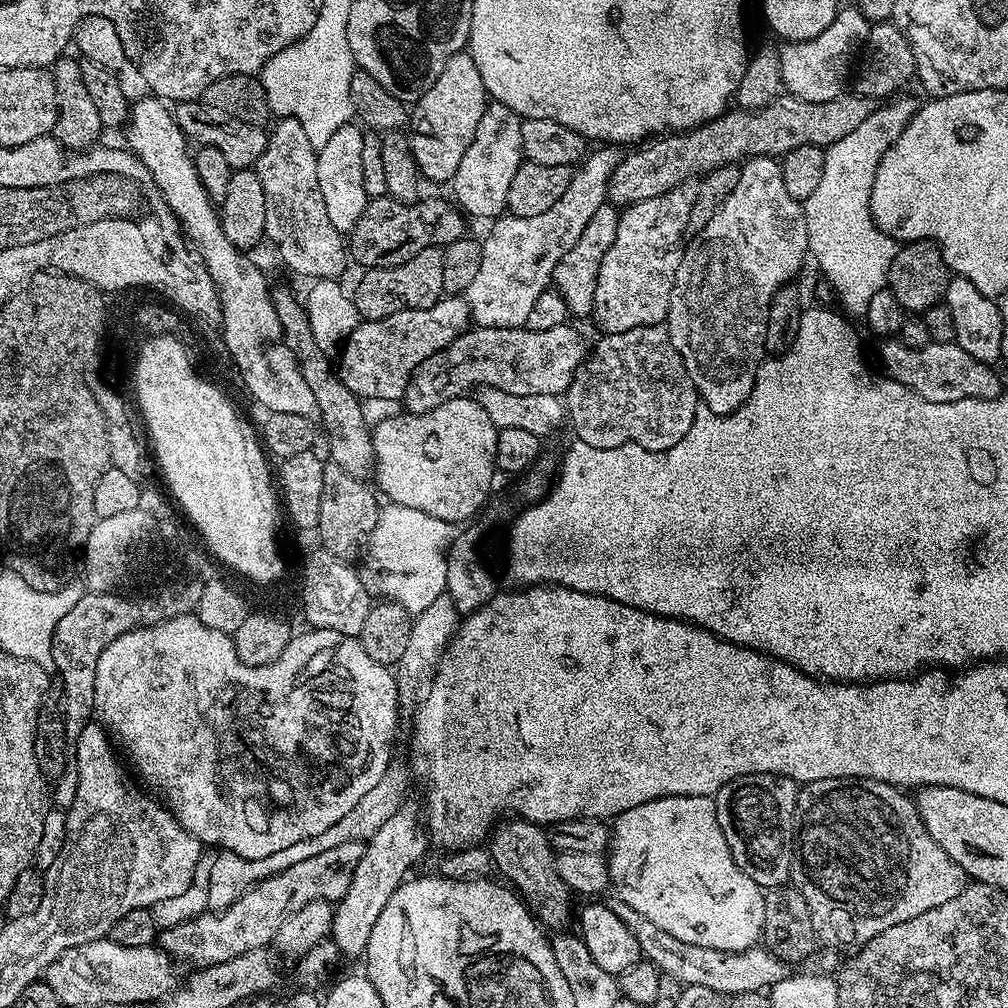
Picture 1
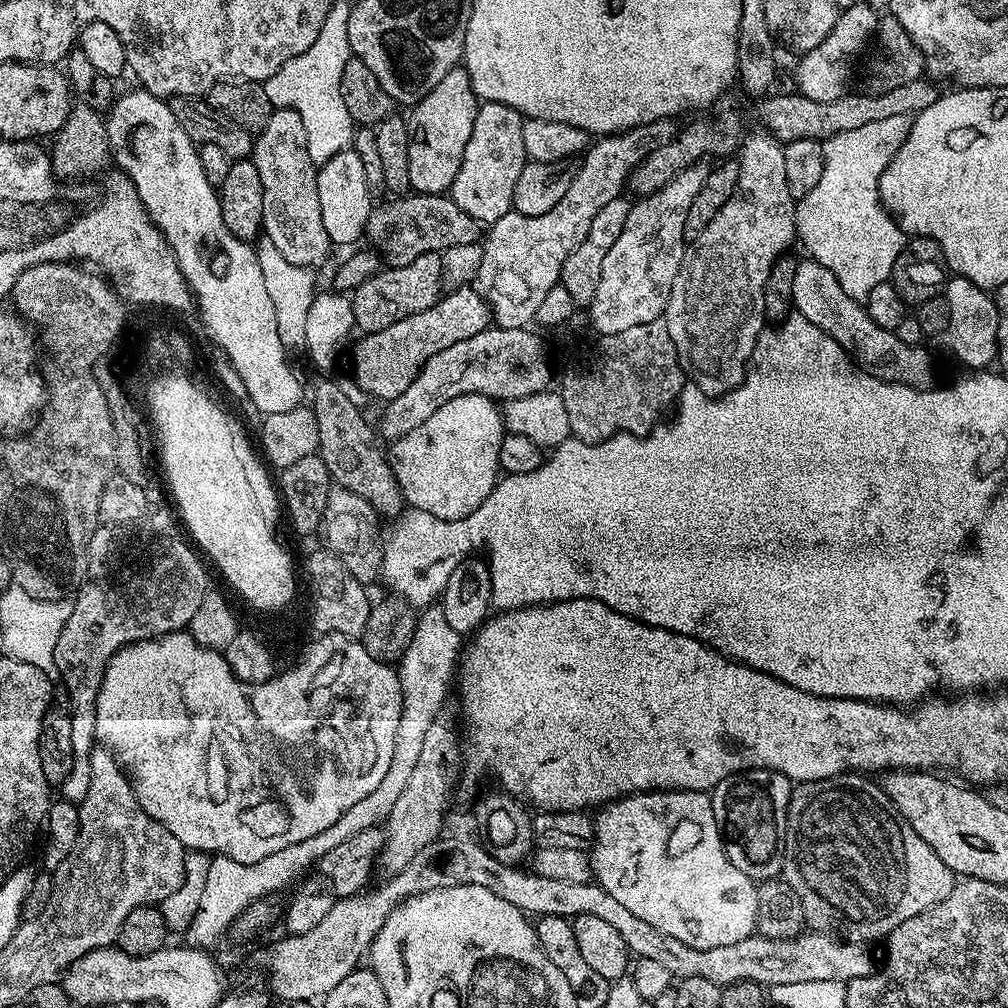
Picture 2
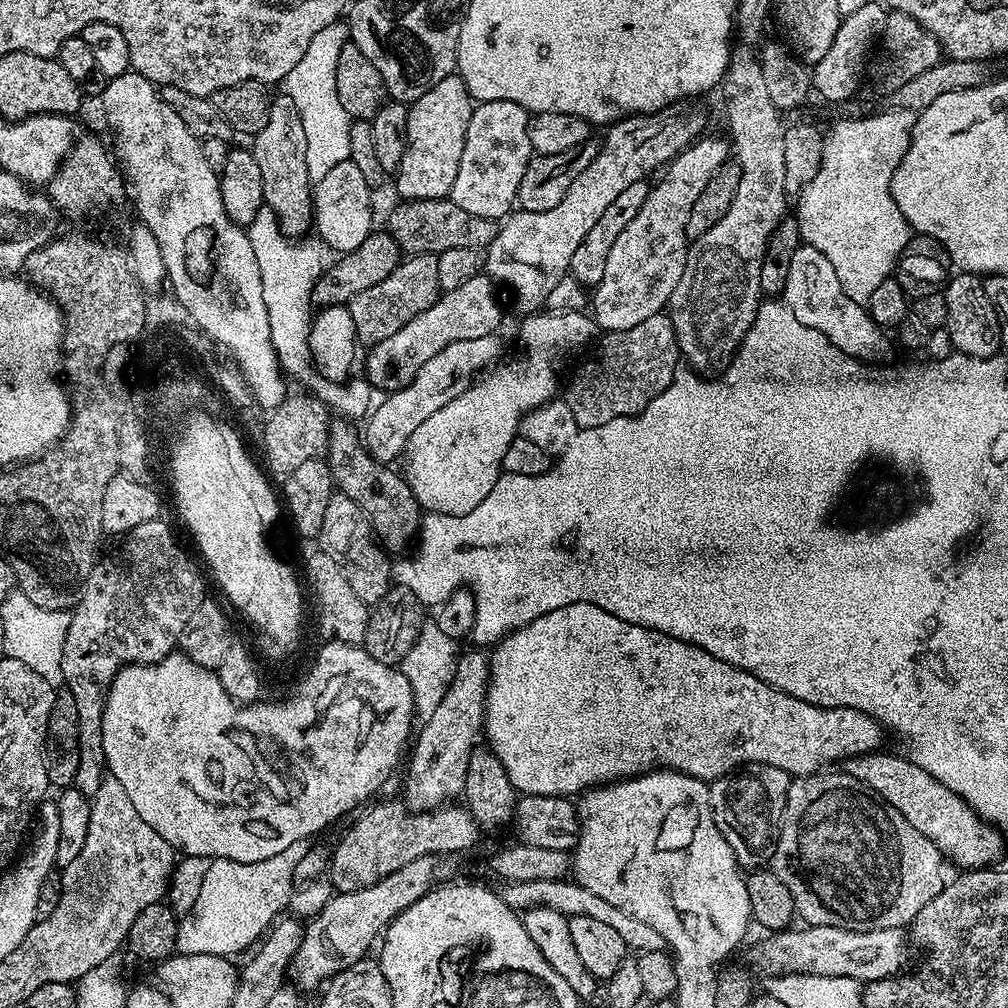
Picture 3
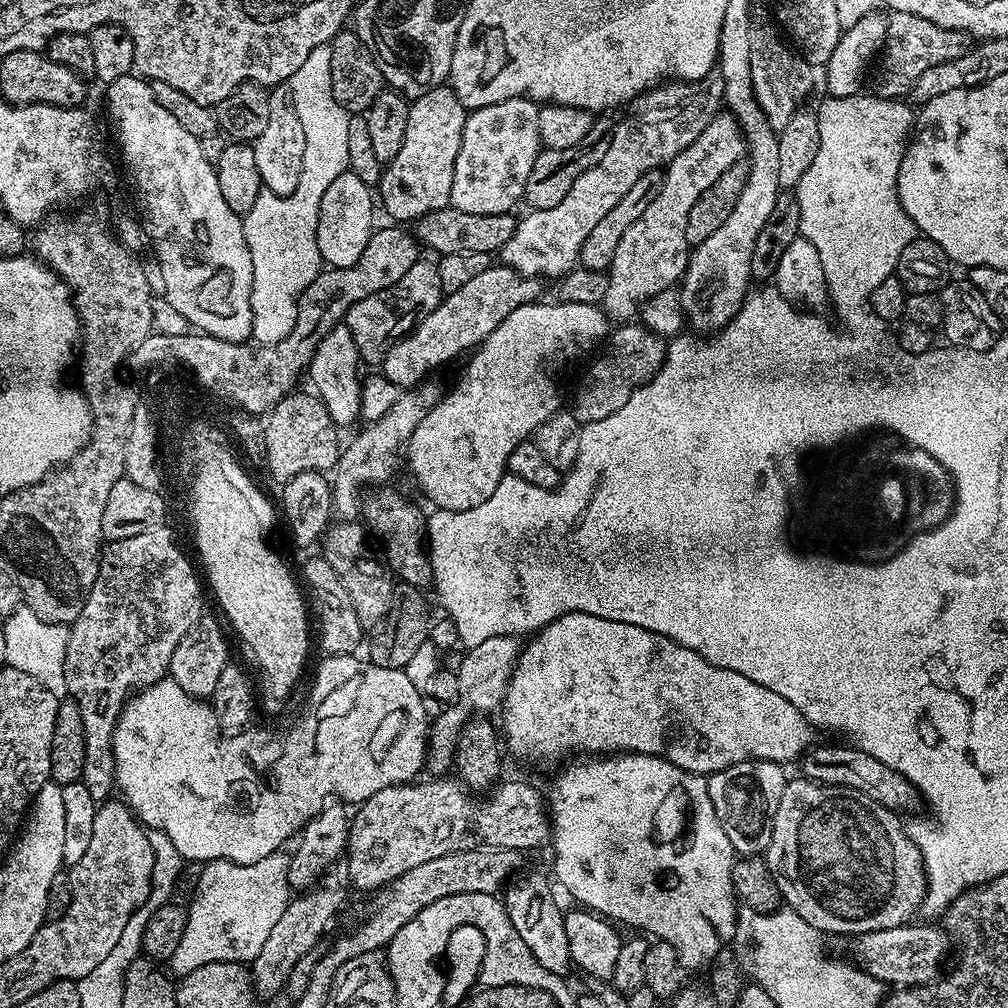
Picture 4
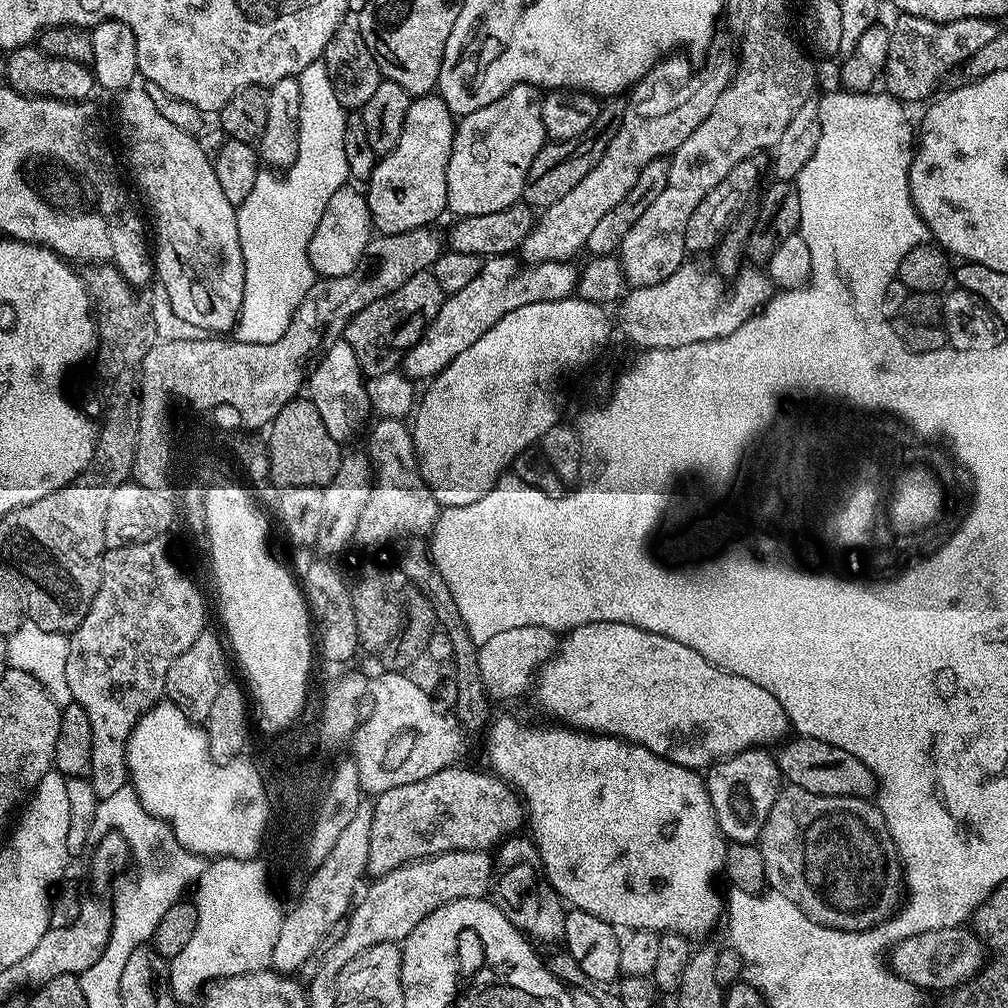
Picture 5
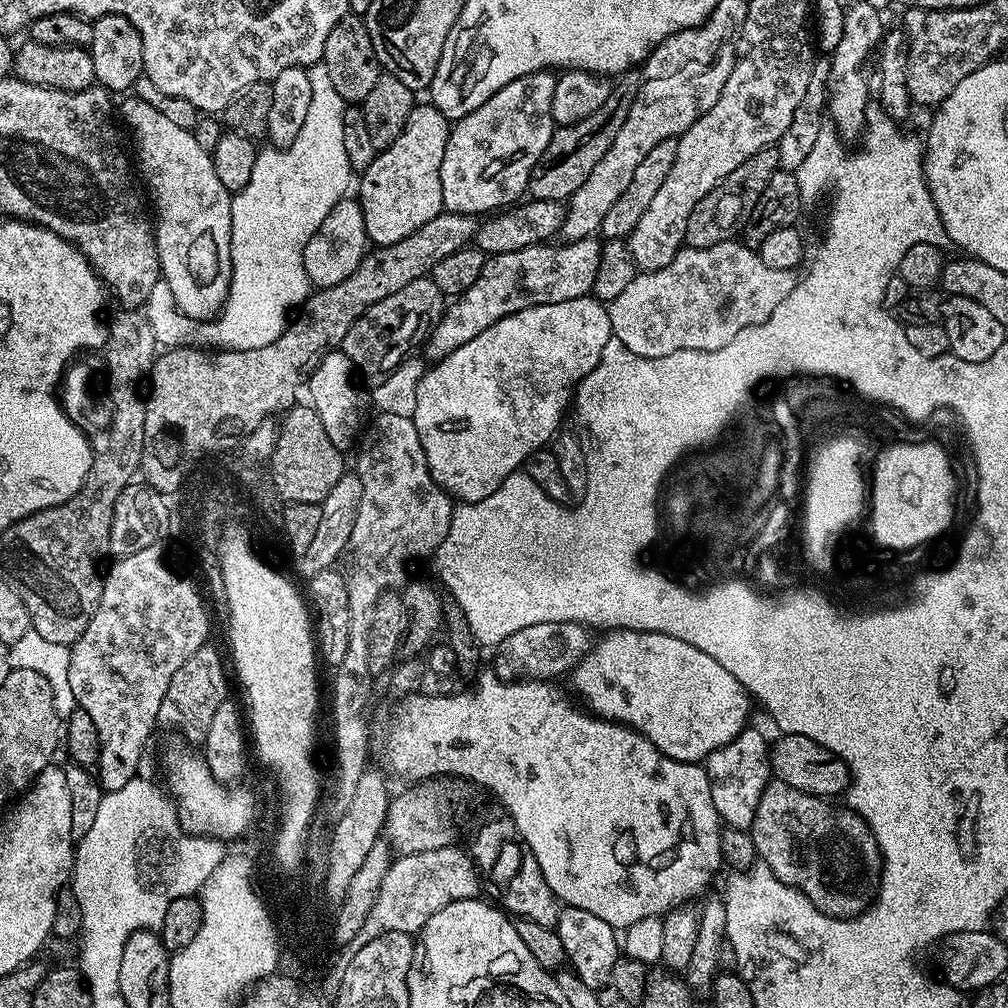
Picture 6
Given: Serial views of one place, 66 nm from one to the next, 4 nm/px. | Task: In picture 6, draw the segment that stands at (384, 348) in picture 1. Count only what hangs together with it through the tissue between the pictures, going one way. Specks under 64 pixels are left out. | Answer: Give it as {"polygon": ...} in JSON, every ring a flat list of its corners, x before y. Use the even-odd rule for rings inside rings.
{"polygon":[[585,238,556,243,531,244,522,250,510,250,510,254,487,257,478,282,445,307,444,317,423,345,423,355,432,362,445,360,450,353,458,350,458,346,470,342,470,338,478,338,482,330,494,326,494,322,510,314,530,306,570,302,570,298,589,295,598,274,601,241]]}

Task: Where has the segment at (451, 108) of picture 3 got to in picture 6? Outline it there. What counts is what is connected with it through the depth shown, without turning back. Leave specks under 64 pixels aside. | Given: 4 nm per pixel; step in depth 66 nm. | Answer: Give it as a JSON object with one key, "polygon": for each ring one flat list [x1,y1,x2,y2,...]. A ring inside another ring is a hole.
{"polygon":[[430,102,417,103,406,118,406,126,389,148,377,151,374,162,359,173,358,203,366,222,368,240,376,246,390,246,410,238,418,226,426,226,430,218,444,211,442,202,442,158,450,122]]}

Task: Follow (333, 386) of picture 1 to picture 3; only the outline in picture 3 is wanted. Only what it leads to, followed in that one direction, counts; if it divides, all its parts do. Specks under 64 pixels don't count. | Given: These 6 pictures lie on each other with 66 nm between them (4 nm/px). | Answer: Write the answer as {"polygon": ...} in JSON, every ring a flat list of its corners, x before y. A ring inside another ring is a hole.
{"polygon":[[342,420,329,423,328,446,326,449,328,468,337,491,354,502,367,515,379,543,395,554,419,533,422,509,414,498,413,491,403,475,380,460,374,459,365,450,361,435]]}

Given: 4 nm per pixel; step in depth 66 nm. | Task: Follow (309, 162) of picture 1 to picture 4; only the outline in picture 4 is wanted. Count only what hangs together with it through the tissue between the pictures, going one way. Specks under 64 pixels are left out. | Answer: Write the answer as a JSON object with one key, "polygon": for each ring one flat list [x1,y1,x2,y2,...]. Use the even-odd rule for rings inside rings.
{"polygon":[[287,83,275,85,269,91,268,97,270,119,266,121,266,130,262,130,262,134,258,134,258,138,252,144,254,159,258,165,261,185,271,195,289,196,294,194,298,178,302,178,302,154,306,154,306,133,302,131,302,122,294,110,294,94,288,89]]}

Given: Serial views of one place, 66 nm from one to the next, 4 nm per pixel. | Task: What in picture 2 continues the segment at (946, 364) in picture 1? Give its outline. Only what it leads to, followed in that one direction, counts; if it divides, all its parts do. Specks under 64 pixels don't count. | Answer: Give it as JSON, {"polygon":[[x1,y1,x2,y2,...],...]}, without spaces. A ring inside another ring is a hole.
{"polygon":[[805,258,797,263,792,307,811,324,817,324,822,331,830,334,872,376,895,384,910,384,913,388,927,389,933,383,932,356,924,346,902,342,895,331,878,326,870,318,865,305,857,297,846,294,835,274,817,260]]}

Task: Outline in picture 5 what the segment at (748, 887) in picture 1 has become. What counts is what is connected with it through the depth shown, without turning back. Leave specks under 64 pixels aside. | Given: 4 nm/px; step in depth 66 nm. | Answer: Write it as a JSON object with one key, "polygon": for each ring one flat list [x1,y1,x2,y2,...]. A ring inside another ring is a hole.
{"polygon":[[497,715,486,732,491,771,516,789,524,805,527,831,540,852,542,874,552,883,552,889,572,908,594,914,594,918,602,918,617,930,645,928,657,934,677,932,689,938,706,935,715,926,716,919,722,916,722,896,716,893,712,879,716,872,718,876,723,869,726,837,716,821,705,777,699,771,670,762,640,744,629,744,626,740,617,740,615,736,597,736,567,726,555,727,539,728,536,724,523,724,516,716]]}

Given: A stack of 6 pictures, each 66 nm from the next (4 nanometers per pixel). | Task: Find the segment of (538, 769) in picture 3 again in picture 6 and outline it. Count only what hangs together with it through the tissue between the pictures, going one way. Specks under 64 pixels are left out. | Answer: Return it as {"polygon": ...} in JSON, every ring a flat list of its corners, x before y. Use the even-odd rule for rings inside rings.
{"polygon":[[633,628,608,630,593,643,592,649,576,663,570,672,572,684,584,699,583,707,602,720,615,720,626,724,646,737,656,749,675,760,689,762,707,761,708,755,744,731,748,720,748,691,710,654,690,646,682,638,670,638,670,634,635,632]]}

